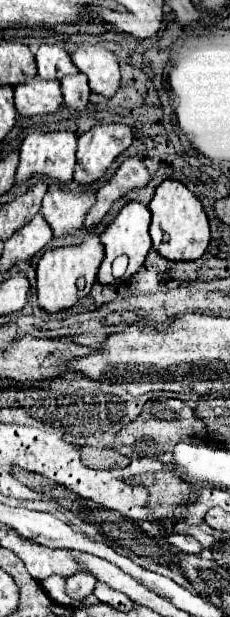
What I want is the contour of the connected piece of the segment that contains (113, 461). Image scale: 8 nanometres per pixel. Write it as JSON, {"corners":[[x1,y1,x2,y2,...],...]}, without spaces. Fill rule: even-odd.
{"corners":[[81,447,81,461,93,469,123,469,129,465,129,459,115,449,99,449,99,447]]}

